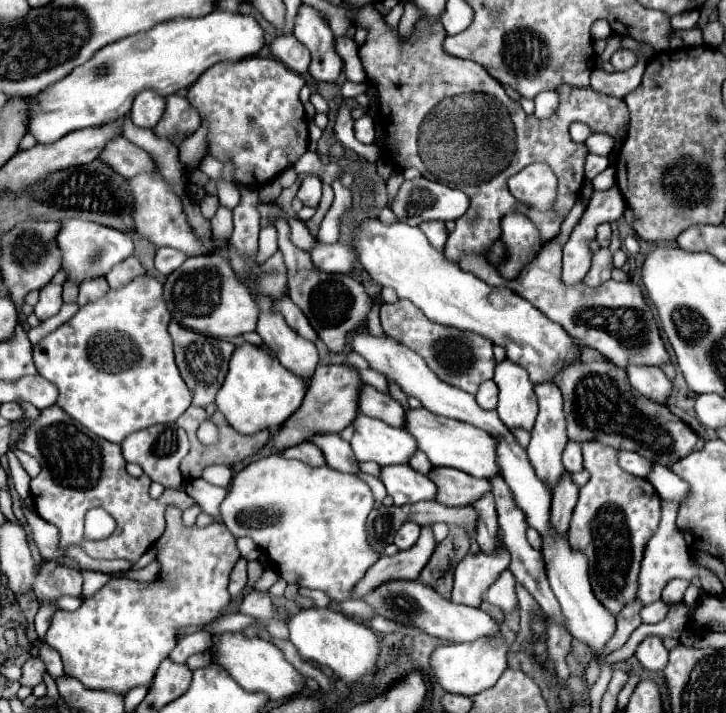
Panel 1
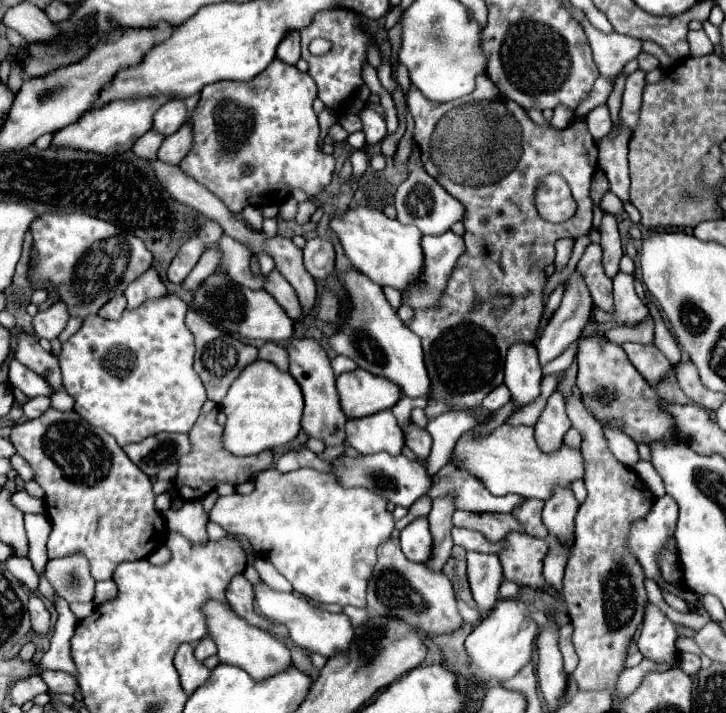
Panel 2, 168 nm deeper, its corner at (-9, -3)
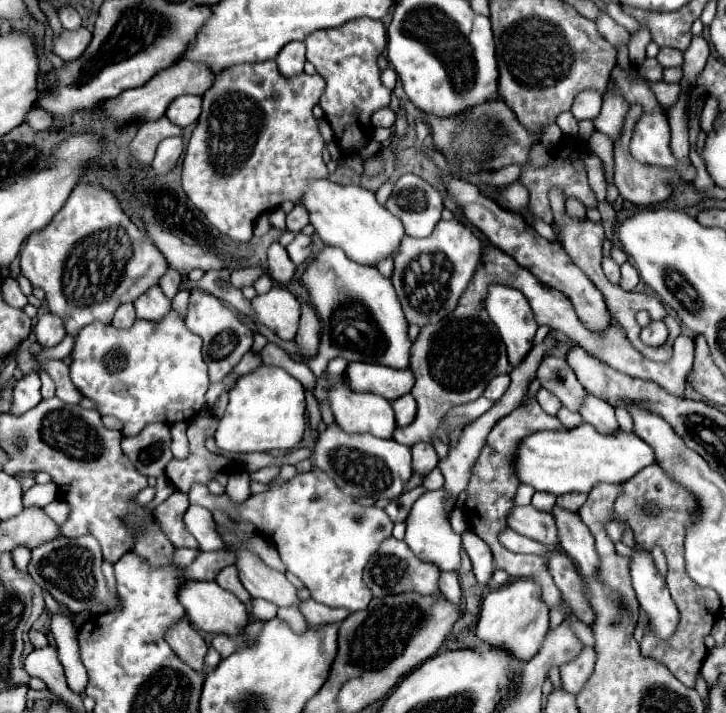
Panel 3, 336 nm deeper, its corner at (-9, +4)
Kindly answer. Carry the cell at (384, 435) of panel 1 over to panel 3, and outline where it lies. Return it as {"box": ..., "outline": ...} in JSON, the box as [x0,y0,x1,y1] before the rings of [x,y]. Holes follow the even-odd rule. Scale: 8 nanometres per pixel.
{"box":[329,381,395,439],"outline":[[[343,381],[329,391],[331,411],[337,425],[347,433],[371,433],[381,439],[391,439],[395,417],[391,403],[379,395],[353,393]]]}

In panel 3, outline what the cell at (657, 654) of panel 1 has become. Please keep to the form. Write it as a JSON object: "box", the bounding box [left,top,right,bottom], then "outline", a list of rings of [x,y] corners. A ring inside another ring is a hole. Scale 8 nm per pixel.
{"box":[631,547,679,641],"outline":[[[635,547],[635,555],[631,557],[631,579],[633,579],[633,589],[637,593],[639,605],[647,613],[651,633],[655,633],[655,637],[659,637],[661,641],[671,639],[671,635],[675,633],[677,623],[679,623],[679,611],[677,611],[677,607],[675,607],[675,603],[673,603],[673,599],[669,595],[665,579],[657,573],[657,567],[653,563],[651,553],[641,551],[641,549]]]}

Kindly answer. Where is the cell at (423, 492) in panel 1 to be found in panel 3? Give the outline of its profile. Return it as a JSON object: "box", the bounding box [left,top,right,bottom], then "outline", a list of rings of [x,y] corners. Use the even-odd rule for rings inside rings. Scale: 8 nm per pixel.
{"box":[313,425,413,499],"outline":[[[329,425],[319,433],[313,453],[313,465],[325,471],[345,493],[355,497],[395,499],[405,491],[407,481],[413,475],[411,449],[395,439],[379,439],[373,435],[349,435],[339,425]]]}

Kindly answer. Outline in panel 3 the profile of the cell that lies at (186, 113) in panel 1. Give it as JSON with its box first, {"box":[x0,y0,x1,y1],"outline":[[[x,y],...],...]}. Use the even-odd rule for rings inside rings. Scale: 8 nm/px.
{"box":[153,137,185,173],"outline":[[[167,137],[159,143],[157,147],[157,155],[153,159],[153,167],[157,173],[167,173],[169,169],[173,169],[173,165],[179,161],[181,153],[183,153],[185,145],[181,137]]]}

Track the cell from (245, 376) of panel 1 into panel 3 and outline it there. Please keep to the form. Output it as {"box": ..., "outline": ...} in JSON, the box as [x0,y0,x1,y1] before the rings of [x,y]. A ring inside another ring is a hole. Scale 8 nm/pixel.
{"box":[215,365,305,453],"outline":[[[261,365],[239,377],[229,391],[229,405],[219,419],[215,443],[225,453],[253,453],[273,449],[293,449],[305,431],[305,389],[287,371]]]}

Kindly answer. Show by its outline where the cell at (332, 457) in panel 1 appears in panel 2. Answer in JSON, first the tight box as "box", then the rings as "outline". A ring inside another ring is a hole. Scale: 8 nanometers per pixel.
{"box":[287,338,345,446],"outline":[[[299,338],[299,340],[291,340],[291,344],[287,346],[289,350],[289,372],[291,376],[297,380],[297,384],[303,390],[305,396],[305,412],[303,412],[303,430],[309,436],[317,436],[321,440],[325,440],[327,446],[337,446],[343,444],[345,440],[345,414],[341,410],[339,404],[339,394],[335,388],[335,374],[331,370],[329,358],[325,354],[325,350],[313,340],[313,338]]]}

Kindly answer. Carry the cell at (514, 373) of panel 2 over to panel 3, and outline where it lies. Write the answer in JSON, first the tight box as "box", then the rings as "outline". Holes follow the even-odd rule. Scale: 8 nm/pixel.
{"box":[485,285,537,367],"outline":[[[491,285],[485,299],[485,309],[507,345],[511,367],[519,365],[531,351],[537,331],[537,323],[527,299],[517,289]]]}

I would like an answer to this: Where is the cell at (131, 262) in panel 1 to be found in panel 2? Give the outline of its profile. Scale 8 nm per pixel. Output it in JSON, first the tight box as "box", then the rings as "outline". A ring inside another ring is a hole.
{"box":[125,268,167,310],"outline":[[[149,268],[139,280],[135,280],[135,284],[129,284],[127,286],[127,292],[125,292],[125,298],[129,302],[129,310],[135,310],[139,308],[143,302],[147,300],[153,300],[153,298],[163,298],[167,296],[167,288],[165,284],[159,280],[157,272],[153,268]]]}

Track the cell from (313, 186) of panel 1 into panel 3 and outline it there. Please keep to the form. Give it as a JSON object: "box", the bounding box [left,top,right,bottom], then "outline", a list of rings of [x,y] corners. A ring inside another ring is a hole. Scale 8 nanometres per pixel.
{"box":[287,203,309,233],"outline":[[[297,203],[297,205],[293,207],[293,211],[287,215],[287,229],[293,231],[293,233],[299,233],[307,223],[309,223],[307,209],[305,209],[301,203]]]}

